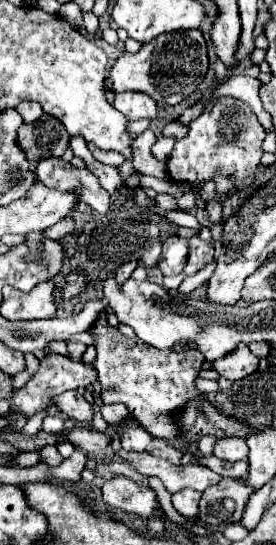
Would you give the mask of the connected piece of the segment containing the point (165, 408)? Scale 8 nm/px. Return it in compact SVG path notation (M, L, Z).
M106 312L96 320L96 324L90 328L90 334L94 336L96 346L96 360L94 368L98 370L98 380L102 384L102 400L104 404L116 404L122 402L130 408L134 418L152 434L158 438L168 440L170 446L176 450L192 450L194 456L200 456L196 444L184 446L182 440L178 440L178 428L174 428L172 414L180 408L180 404L186 404L186 400L200 396L200 392L194 388L194 378L202 370L202 354L194 350L158 350L150 348L148 344L142 344L142 340L126 338L118 332L118 328L110 328L106 322Z

